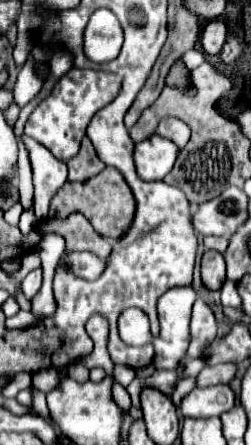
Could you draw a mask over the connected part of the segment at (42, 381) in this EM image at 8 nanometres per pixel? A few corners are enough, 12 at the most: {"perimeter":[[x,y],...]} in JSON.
{"perimeter":[[57,370],[33,372],[33,386],[49,392],[57,384]]}

